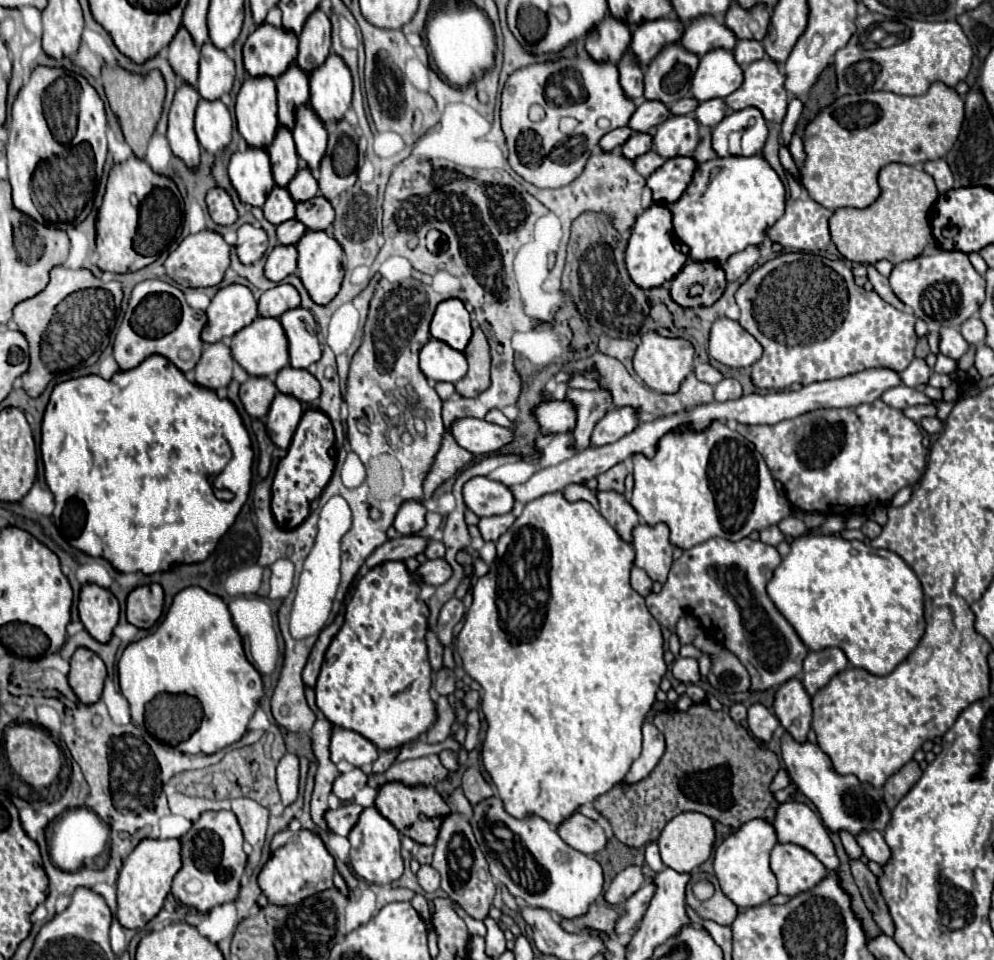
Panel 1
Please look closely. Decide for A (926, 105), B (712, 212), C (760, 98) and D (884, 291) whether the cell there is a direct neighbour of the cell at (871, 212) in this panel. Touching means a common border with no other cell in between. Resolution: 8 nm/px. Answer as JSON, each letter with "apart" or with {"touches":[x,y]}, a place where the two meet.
{"A":{"touches":[878,185]},"B":"apart","C":"apart","D":{"touches":[867,269]}}

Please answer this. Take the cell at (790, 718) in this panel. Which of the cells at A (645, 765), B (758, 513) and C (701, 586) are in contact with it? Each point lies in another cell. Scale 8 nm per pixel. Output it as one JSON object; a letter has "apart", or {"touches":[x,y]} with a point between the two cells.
{"A":"apart","B":"apart","C":{"touches":[786,681]}}

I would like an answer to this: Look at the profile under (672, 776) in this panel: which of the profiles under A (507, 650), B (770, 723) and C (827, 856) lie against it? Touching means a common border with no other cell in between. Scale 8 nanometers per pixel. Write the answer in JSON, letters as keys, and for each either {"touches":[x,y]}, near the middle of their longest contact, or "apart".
{"A":{"touches":[607,791]},"B":{"touches":[755,737]},"C":{"touches":[776,812]}}

